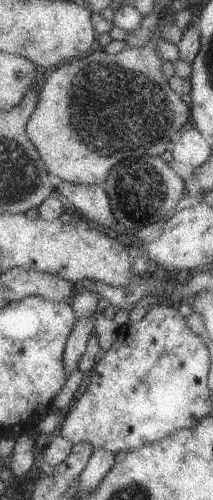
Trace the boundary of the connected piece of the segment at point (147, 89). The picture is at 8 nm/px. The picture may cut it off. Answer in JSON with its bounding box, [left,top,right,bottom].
[26,27,191,186]

